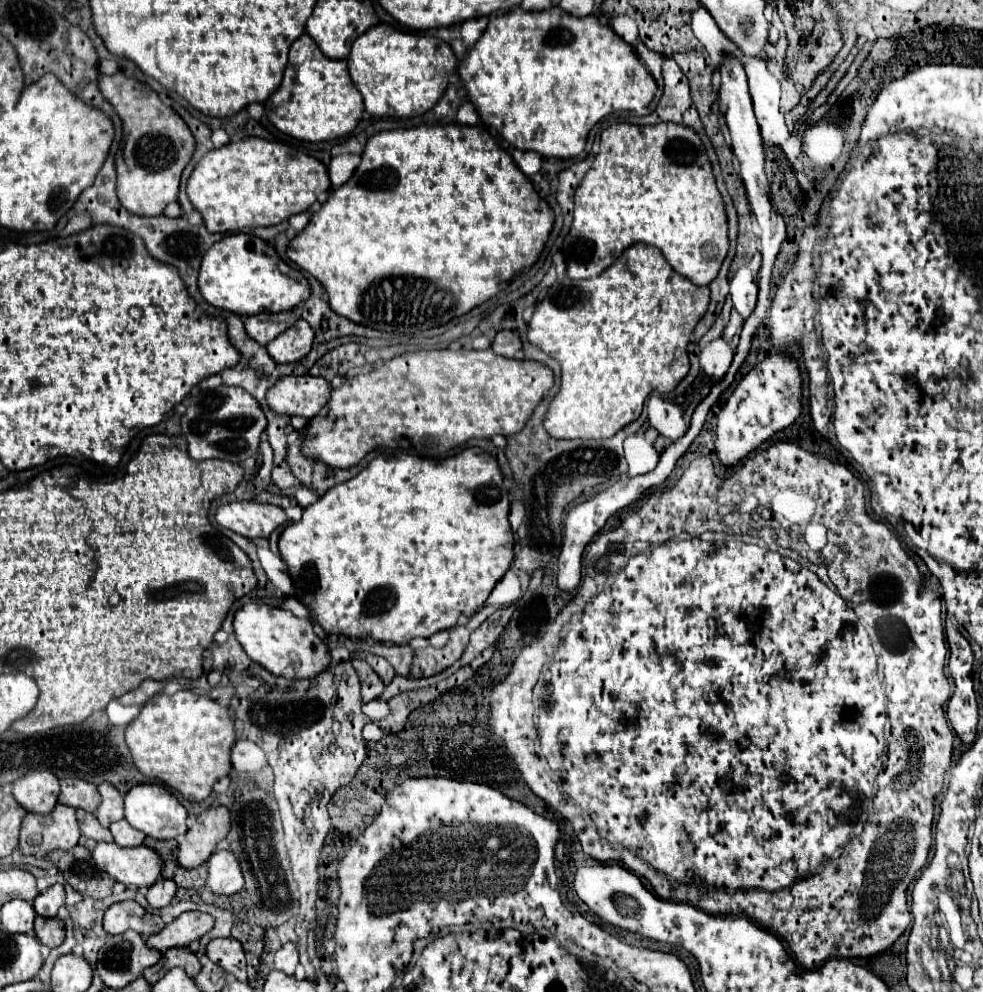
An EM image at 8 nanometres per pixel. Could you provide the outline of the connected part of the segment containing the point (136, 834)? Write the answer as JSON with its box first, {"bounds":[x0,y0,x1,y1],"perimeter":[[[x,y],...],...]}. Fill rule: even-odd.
{"bounds":[109,819,145,847],"perimeter":[[[125,819],[113,823],[109,829],[111,829],[113,837],[115,837],[115,843],[121,845],[121,847],[137,847],[137,845],[141,845],[143,839],[145,839],[145,833],[133,829]]]}

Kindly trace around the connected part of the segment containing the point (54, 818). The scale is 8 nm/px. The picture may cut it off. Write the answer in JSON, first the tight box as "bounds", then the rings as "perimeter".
{"bounds":[19,803,79,855],"perimeter":[[[57,803],[47,815],[27,813],[21,825],[19,849],[25,855],[47,855],[55,849],[73,849],[79,837],[75,809]]]}

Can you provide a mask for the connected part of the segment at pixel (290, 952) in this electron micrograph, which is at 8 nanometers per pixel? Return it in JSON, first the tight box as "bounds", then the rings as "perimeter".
{"bounds":[275,943,299,975],"perimeter":[[[285,943],[277,953],[275,953],[275,969],[293,975],[295,967],[299,963],[299,953],[295,943]]]}

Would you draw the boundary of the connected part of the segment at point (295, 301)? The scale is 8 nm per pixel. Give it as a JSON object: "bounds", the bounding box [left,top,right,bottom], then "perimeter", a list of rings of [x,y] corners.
{"bounds":[199,233,311,315],"perimeter":[[[237,233],[217,241],[203,257],[199,289],[207,303],[237,315],[291,311],[311,295],[311,285],[301,271],[285,263],[269,241],[253,233]]]}

